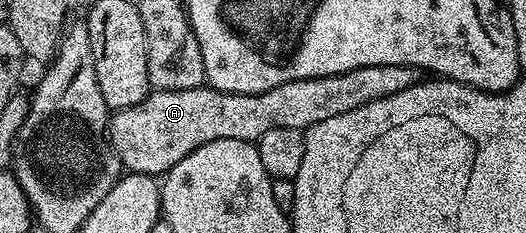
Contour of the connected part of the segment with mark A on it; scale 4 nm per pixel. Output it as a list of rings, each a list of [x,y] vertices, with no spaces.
[[[381,63],[373,67],[357,67],[353,71],[325,75],[317,79],[293,79],[293,83],[281,83],[281,87],[273,87],[257,95],[237,95],[210,87],[193,90],[156,89],[148,92],[141,103],[128,109],[114,110],[109,117],[107,135],[111,146],[115,148],[115,154],[119,156],[120,166],[126,172],[165,175],[174,165],[181,163],[185,155],[197,151],[197,147],[205,143],[213,143],[217,139],[241,139],[257,143],[261,135],[266,135],[276,127],[306,131],[317,123],[325,123],[325,119],[345,115],[345,111],[357,111],[357,107],[365,107],[365,103],[373,103],[373,99],[385,99],[388,95],[397,95],[397,91],[405,91],[409,87],[418,85],[424,77],[424,70],[414,69],[411,65]]]

